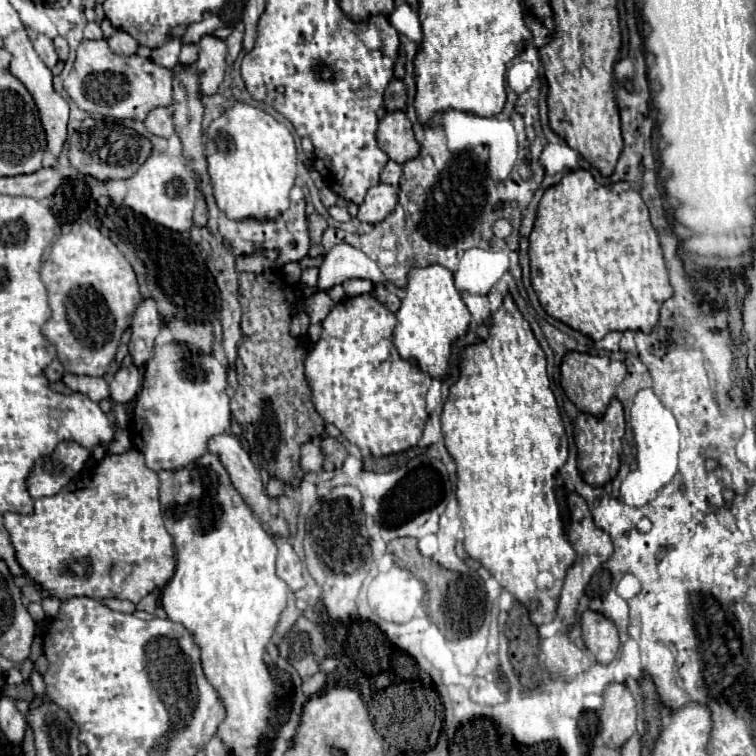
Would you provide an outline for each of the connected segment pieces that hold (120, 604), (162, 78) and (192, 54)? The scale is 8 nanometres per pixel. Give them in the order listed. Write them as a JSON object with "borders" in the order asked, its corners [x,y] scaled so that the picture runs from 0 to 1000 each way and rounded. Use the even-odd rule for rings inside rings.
{"borders":[[[[147,791],[147,794],[136,794],[136,799],[142,799],[144,804],[155,807],[155,810],[179,810],[179,799],[171,796],[171,794],[155,794],[155,791]]],[[[110,53],[102,63],[102,77],[94,98],[83,111],[91,130],[112,148],[147,156],[192,159],[194,148],[208,140],[229,138],[229,95],[208,87],[187,74],[155,74],[142,53]]],[[[245,58],[245,61],[239,63],[237,82],[239,82],[242,87],[253,87],[253,85],[258,85],[261,77],[263,77],[263,61],[261,61],[261,58]]]]}

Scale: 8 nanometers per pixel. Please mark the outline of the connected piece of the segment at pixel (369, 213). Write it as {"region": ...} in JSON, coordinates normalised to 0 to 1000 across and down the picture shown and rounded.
{"region":[[[499,243],[485,254],[483,265],[475,270],[472,288],[485,296],[499,296],[507,288],[512,288],[522,272],[525,272],[525,246]]]}

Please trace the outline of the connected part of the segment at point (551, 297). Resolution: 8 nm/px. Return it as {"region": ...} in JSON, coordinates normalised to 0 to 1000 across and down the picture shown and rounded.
{"region":[[[769,222],[763,228],[750,228],[737,246],[721,251],[700,312],[700,344],[702,378],[718,410],[782,450],[795,450],[811,437],[848,437],[858,442],[872,426],[874,402],[888,392],[872,315],[845,254],[832,241],[795,246]]]}

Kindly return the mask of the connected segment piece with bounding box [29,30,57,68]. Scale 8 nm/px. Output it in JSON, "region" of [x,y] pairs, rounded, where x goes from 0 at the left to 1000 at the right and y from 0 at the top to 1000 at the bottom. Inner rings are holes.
{"region":[[[38,40],[38,45],[41,45],[41,56],[44,56],[46,69],[54,74],[54,79],[60,82],[62,90],[70,90],[75,85],[75,71],[73,71],[70,56],[62,48],[57,48],[57,45],[46,45],[41,40]]]}

